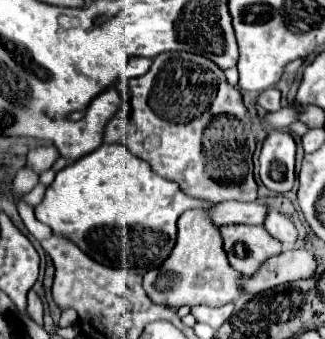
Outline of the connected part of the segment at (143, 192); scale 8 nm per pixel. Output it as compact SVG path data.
M123 143L101 145L93 153L77 159L75 163L63 167L53 183L47 187L43 201L35 209L35 217L49 225L53 233L61 233L75 241L91 259L107 267L121 267L133 271L137 275L145 275L149 269L157 269L165 257L169 257L175 245L175 223L187 209L207 209L215 225L229 225L229 223L249 223L249 225L263 225L267 207L259 203L239 203L239 201L225 201L215 203L213 207L205 201L197 201L185 195L177 183L167 181L153 173L145 161L131 155Z

